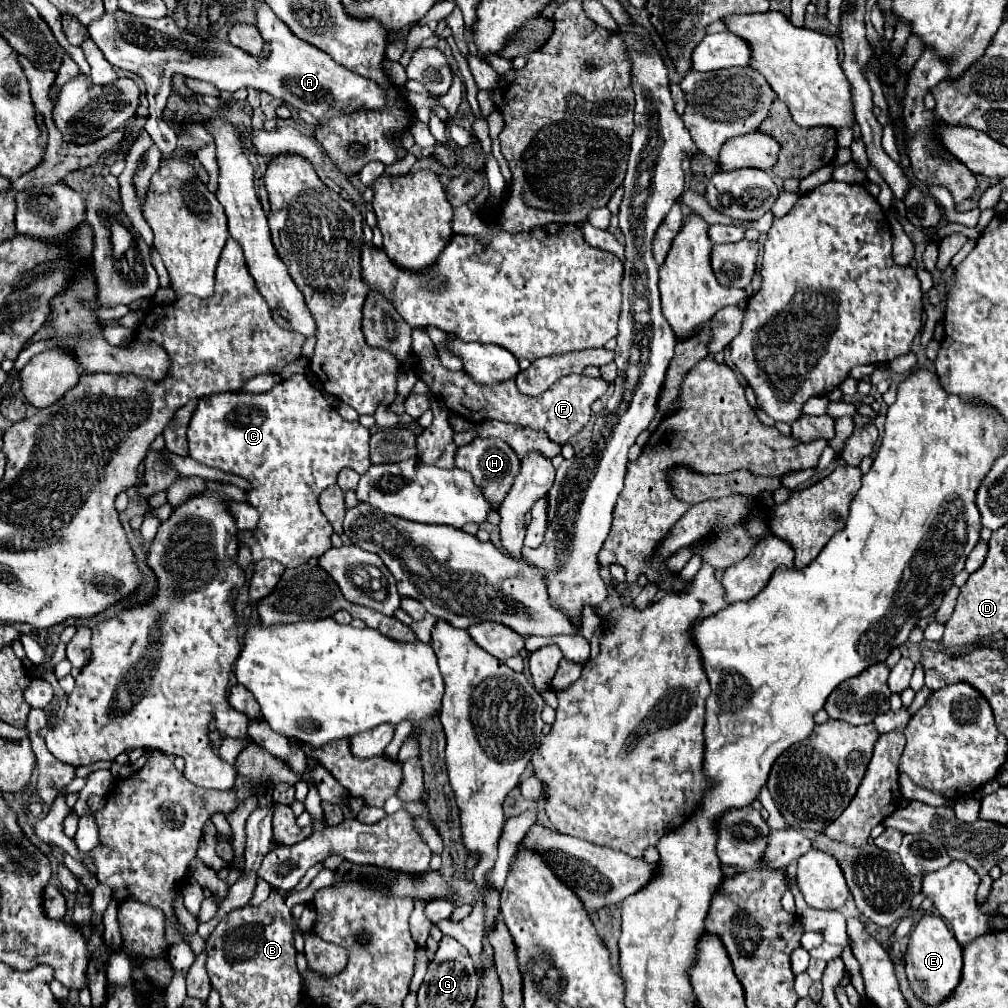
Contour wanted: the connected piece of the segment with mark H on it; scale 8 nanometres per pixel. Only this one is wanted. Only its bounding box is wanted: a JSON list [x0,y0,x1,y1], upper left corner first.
[455,437,521,509]

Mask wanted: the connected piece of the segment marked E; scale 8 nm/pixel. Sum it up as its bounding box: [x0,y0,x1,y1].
[905,913,963,1005]

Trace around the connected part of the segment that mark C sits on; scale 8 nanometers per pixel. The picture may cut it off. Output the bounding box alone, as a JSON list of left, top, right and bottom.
[187,373,371,569]

